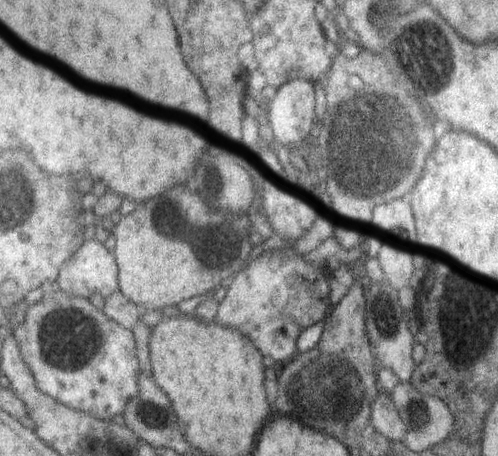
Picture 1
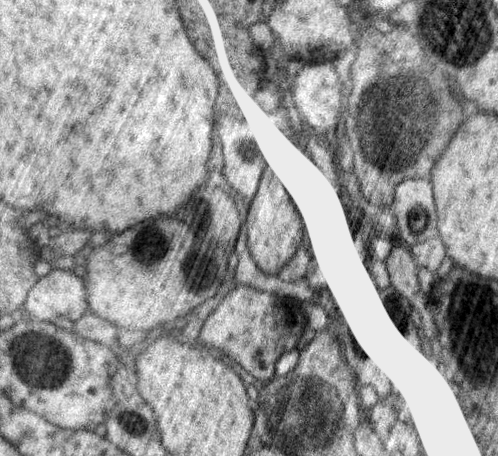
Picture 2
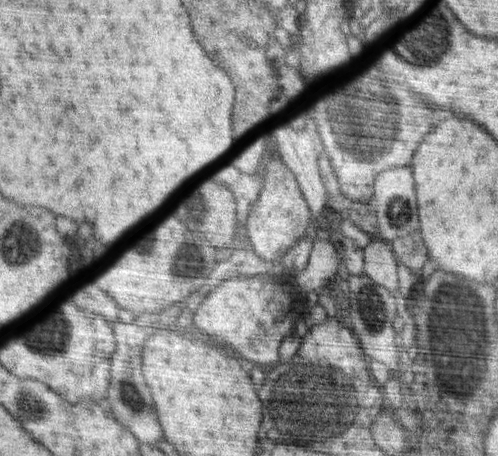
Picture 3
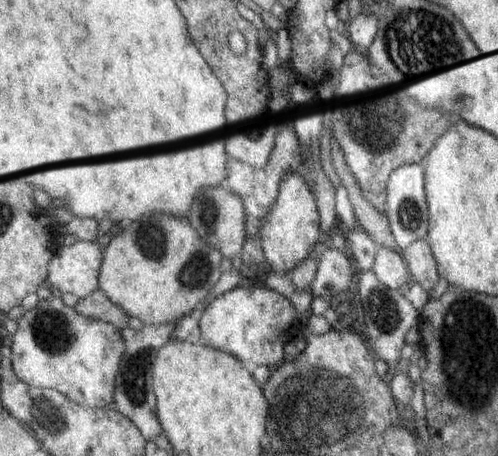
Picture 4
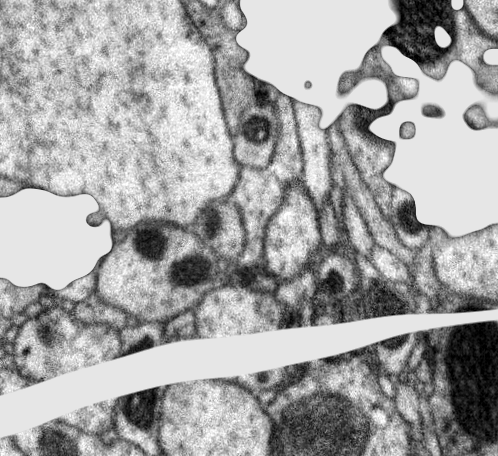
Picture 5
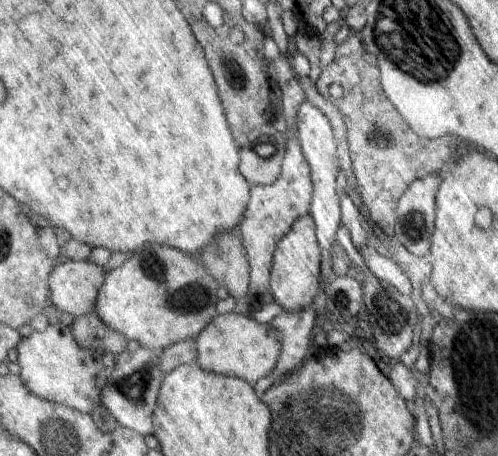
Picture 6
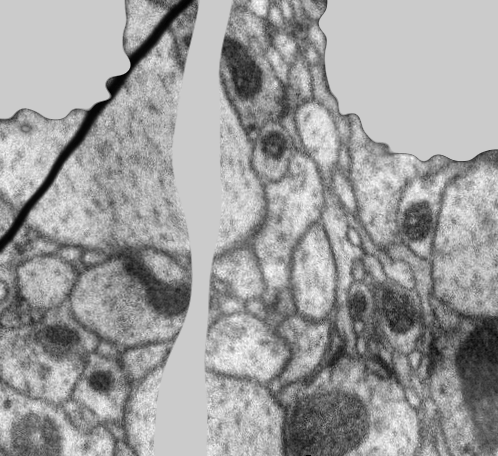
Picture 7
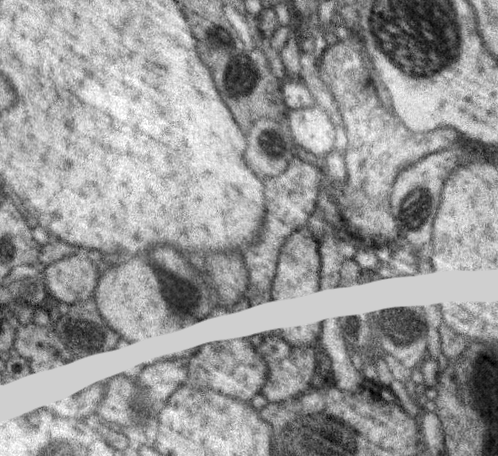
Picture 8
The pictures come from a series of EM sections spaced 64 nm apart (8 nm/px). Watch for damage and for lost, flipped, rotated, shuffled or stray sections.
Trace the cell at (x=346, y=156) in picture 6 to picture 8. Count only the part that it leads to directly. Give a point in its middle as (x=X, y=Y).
(x=310, y=73)

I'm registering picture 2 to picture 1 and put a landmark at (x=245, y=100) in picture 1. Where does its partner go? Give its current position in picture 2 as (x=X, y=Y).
(x=259, y=80)

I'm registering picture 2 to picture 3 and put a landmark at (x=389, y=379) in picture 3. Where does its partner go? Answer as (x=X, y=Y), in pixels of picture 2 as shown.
(x=379, y=399)

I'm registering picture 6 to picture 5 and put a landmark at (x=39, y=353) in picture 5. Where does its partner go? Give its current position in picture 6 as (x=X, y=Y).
(x=42, y=367)

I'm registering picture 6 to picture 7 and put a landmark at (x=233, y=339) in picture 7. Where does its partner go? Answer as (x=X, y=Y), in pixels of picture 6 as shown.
(x=222, y=343)

